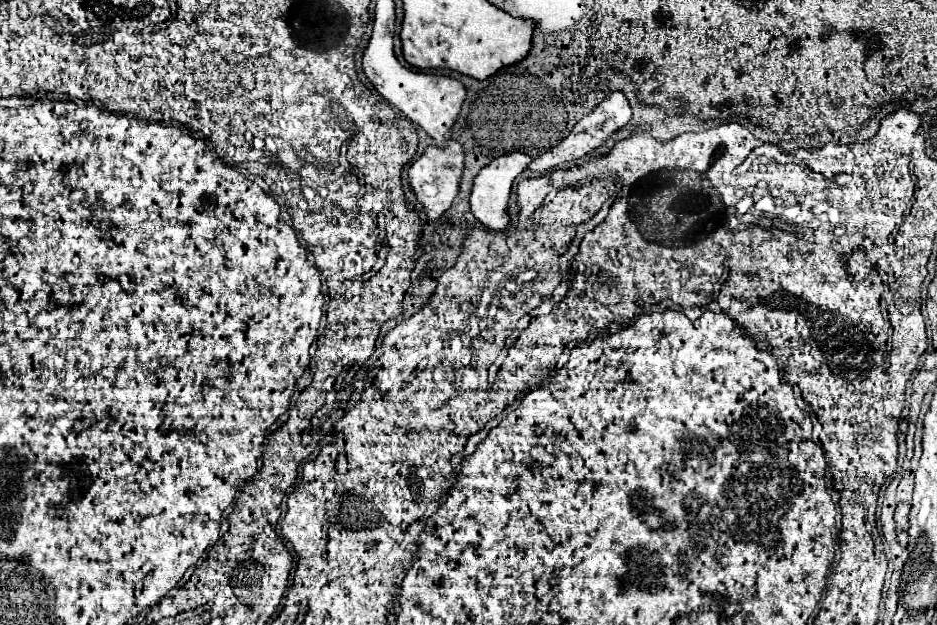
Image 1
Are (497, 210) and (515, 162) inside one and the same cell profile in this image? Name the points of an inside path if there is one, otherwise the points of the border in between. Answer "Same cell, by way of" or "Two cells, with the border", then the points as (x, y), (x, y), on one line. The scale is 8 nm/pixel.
Same cell, by way of (500, 186)

